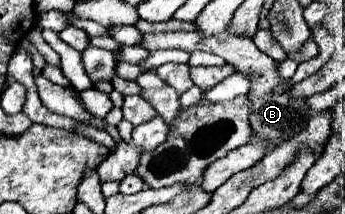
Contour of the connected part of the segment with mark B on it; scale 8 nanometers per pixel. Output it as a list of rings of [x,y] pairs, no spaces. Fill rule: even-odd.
[[[160,32],[160,34],[144,34],[142,46],[150,52],[154,50],[168,50],[168,48],[180,48],[186,52],[194,52],[194,50],[202,50],[202,52],[210,52],[210,54],[218,54],[226,60],[226,64],[232,64],[236,72],[244,74],[250,78],[252,86],[248,92],[248,100],[250,100],[250,128],[252,134],[256,138],[260,138],[262,142],[268,142],[272,146],[278,146],[290,138],[294,138],[298,132],[302,132],[310,120],[310,112],[308,112],[308,104],[304,98],[292,98],[290,96],[290,78],[282,78],[278,74],[278,62],[272,60],[270,56],[266,56],[264,52],[260,52],[256,48],[256,44],[250,38],[244,36],[236,36],[230,32],[222,32],[218,36],[202,36],[200,32]],[[274,88],[284,88],[282,94],[274,94]]]

